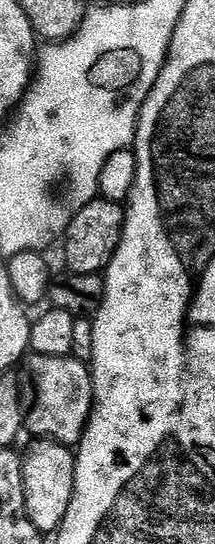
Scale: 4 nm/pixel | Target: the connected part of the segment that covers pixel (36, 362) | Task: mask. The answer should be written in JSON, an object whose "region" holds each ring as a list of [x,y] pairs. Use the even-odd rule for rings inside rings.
{"region":[[[31,354],[29,360],[31,360],[31,374],[35,377],[35,403],[32,406],[30,403],[27,410],[26,429],[32,430],[36,439],[59,442],[63,446],[72,448],[78,447],[87,422],[91,418],[91,411],[95,408],[95,389],[91,383],[91,371],[88,363],[79,362],[72,356],[62,358],[61,356],[41,356],[40,354]]]}

